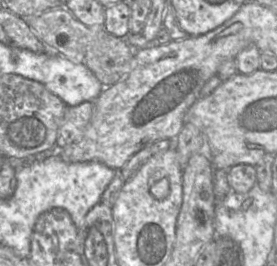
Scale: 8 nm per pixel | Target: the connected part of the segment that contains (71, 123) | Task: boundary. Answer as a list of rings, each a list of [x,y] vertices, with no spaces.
[[[94,101],[66,106],[56,139],[56,146],[59,149],[82,138],[91,119],[93,106]]]

